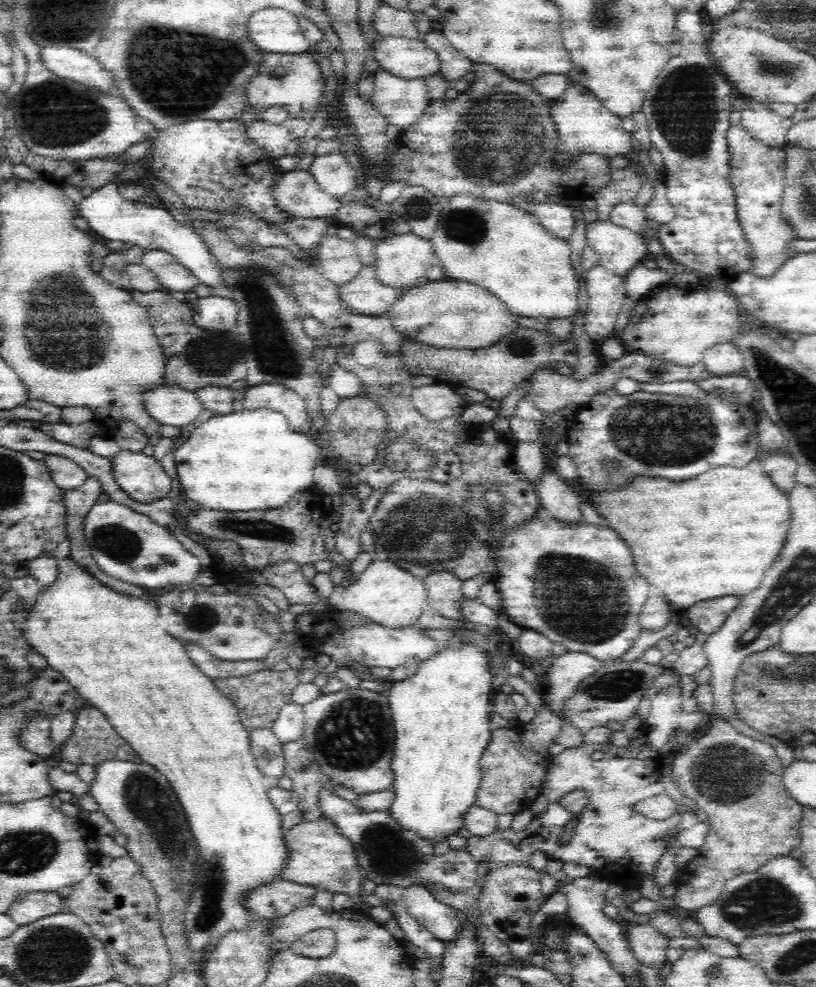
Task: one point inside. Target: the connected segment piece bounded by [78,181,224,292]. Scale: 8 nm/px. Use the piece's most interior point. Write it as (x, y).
(109, 214)

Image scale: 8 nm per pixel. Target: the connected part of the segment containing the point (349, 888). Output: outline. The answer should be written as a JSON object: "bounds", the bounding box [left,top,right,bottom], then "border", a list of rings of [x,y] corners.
{"bounds":[281,816,362,906],"border":[[[321,816],[314,821],[302,821],[284,833],[285,845],[287,846],[287,859],[285,867],[281,870],[281,878],[296,884],[322,888],[331,893],[348,894],[360,906],[362,893],[362,871],[357,859],[357,853],[353,844],[328,820]]]}

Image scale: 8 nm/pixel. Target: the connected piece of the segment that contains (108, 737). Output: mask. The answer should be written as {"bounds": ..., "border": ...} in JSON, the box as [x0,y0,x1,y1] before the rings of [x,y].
{"bounds":[60,708,141,766],"border":[[[95,708],[79,709],[71,735],[60,745],[60,758],[70,764],[91,764],[98,766],[104,760],[128,760],[136,764],[141,760],[132,747],[114,730],[106,715]]]}

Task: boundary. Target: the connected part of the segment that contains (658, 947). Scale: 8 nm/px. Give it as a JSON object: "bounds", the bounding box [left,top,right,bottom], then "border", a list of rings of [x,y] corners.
{"bounds":[625,924,669,969],"border":[[[626,924],[625,938],[639,963],[658,969],[666,964],[666,948],[668,948],[669,938],[653,925]]]}

